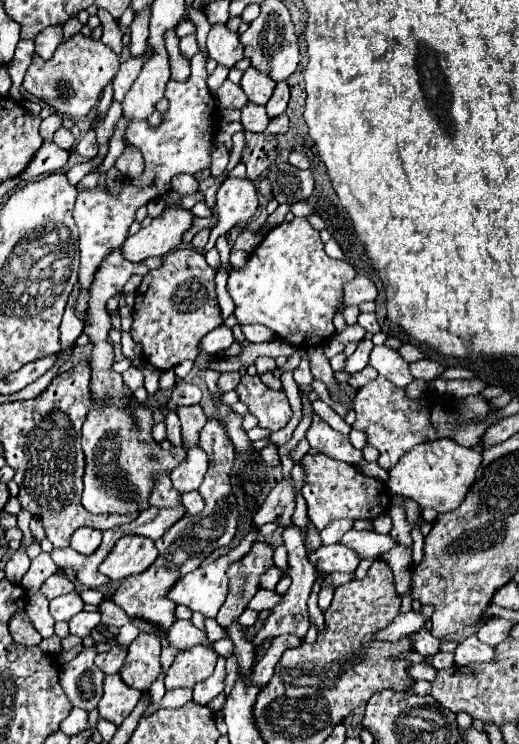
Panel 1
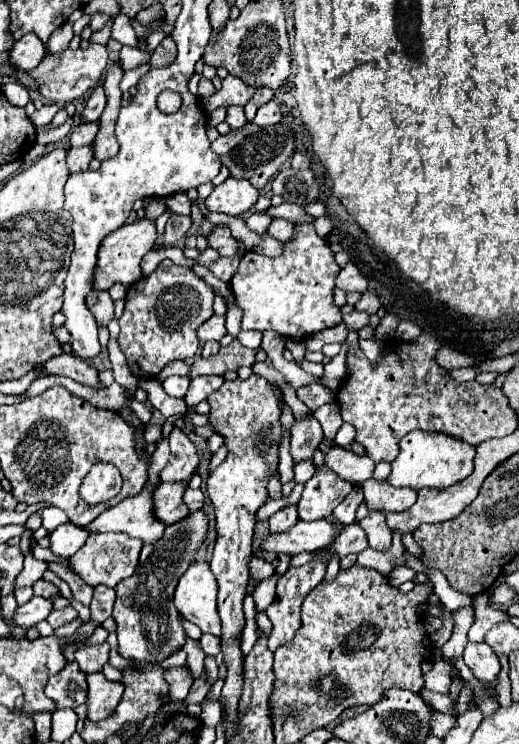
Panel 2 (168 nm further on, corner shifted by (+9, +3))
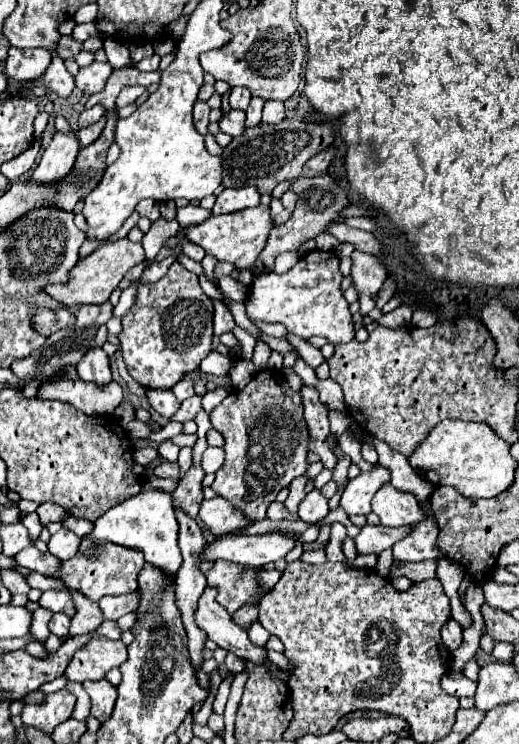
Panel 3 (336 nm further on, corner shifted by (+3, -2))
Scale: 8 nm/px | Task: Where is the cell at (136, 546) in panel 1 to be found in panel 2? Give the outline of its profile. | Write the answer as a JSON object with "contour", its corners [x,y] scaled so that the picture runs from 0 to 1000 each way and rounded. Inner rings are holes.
{"contour":[[[173,716],[162,735],[146,741],[131,754],[135,765],[162,778],[173,789],[204,786],[224,789],[235,778],[250,776],[266,759],[266,746],[274,738],[274,727],[262,727],[258,722],[239,722],[239,716]]]}

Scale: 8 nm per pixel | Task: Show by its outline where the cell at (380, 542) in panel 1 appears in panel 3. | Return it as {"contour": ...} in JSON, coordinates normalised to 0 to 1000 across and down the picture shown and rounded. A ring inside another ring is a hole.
{"contour":[[[547,718],[513,720],[443,720],[416,726],[405,737],[393,737],[393,753],[439,753],[486,763],[501,763],[516,755],[551,750],[551,745],[574,731],[570,723]]]}

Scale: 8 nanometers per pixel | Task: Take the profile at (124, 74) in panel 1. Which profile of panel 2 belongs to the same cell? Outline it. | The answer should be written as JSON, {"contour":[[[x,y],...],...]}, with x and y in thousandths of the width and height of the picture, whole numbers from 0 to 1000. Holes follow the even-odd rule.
{"contour":[[[185,117],[173,128],[173,133],[166,136],[166,144],[158,149],[158,165],[177,165],[177,163],[189,163],[197,149],[200,149],[200,141],[204,141],[204,130],[200,130],[200,120],[197,117]]]}

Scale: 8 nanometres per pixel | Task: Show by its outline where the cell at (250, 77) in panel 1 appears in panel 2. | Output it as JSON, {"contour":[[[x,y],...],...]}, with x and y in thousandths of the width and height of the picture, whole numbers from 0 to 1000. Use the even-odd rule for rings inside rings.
{"contour":[[[439,101],[432,109],[428,109],[428,120],[416,122],[405,133],[397,133],[389,138],[393,149],[405,152],[420,144],[439,144],[439,141],[474,141],[486,128],[489,128],[493,120],[486,120],[482,114],[470,114],[470,109],[462,109],[459,103],[447,103]]]}

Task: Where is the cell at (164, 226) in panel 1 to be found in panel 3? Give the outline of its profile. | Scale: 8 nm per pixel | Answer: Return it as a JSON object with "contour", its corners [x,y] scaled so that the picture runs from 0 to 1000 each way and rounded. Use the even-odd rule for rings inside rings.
{"contour":[[[247,320],[235,323],[212,323],[200,325],[193,333],[185,333],[177,341],[170,341],[162,349],[154,349],[135,363],[131,382],[92,382],[85,390],[112,406],[119,406],[131,414],[154,411],[154,409],[200,409],[208,406],[216,390],[231,382],[231,376],[243,371],[243,366],[281,349],[274,325],[254,325]]]}

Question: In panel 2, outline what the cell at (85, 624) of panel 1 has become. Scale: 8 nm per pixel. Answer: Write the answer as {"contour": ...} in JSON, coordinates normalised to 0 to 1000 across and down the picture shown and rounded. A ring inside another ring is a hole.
{"contour":[[[123,816],[123,819],[112,819],[112,821],[100,821],[96,827],[92,827],[92,837],[104,843],[104,845],[112,845],[116,840],[127,840],[127,837],[135,837],[135,835],[143,835],[146,832],[146,821],[139,819],[139,816]]]}

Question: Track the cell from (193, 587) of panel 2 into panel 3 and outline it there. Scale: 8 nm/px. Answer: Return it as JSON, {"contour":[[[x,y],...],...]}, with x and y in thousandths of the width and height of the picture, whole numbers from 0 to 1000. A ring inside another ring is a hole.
{"contour":[[[397,788],[393,798],[382,806],[374,833],[382,841],[397,849],[397,855],[416,863],[424,871],[470,884],[470,887],[489,887],[493,892],[505,892],[516,887],[513,871],[497,871],[478,860],[474,847],[455,841],[447,836],[447,828],[439,820],[416,809],[420,793],[408,788]]]}

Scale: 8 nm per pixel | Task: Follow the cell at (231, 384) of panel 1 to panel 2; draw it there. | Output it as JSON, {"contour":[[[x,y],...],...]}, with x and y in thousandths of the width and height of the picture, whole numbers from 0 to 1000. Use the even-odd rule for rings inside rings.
{"contour":[[[374,507],[366,512],[366,520],[355,531],[355,539],[362,547],[378,547],[385,539],[393,539],[401,534],[401,528],[416,526],[416,520],[424,520],[432,515],[428,507]]]}

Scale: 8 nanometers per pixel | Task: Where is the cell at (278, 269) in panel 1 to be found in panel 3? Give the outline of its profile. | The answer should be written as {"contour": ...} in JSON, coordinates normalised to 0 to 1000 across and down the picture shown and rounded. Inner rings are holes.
{"contour":[[[605,336],[574,349],[570,358],[563,358],[551,368],[532,368],[532,366],[513,366],[513,368],[493,368],[482,382],[482,395],[474,406],[474,422],[482,430],[501,430],[501,433],[539,433],[555,441],[559,449],[570,449],[586,457],[609,446],[609,452],[632,454],[640,462],[659,462],[674,460],[682,454],[682,435],[678,435],[678,422],[671,417],[671,406],[659,398],[655,379],[659,379],[659,366],[651,363],[655,347],[644,339],[620,339]]]}

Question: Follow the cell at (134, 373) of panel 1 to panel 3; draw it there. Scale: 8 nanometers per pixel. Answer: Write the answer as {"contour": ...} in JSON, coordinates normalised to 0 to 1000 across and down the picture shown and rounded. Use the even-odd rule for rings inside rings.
{"contour":[[[123,511],[123,513],[89,513],[73,522],[73,538],[123,538],[143,543],[154,554],[193,559],[220,556],[220,548],[239,538],[235,522],[227,513],[208,513],[189,519],[162,511]]]}

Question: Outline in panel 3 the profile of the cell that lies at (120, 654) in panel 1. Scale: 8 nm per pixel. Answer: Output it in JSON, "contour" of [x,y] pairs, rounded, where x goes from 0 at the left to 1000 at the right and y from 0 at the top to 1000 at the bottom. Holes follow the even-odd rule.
{"contour":[[[177,858],[158,868],[127,898],[127,909],[139,917],[197,914],[208,901],[227,898],[243,887],[243,866],[208,858]]]}

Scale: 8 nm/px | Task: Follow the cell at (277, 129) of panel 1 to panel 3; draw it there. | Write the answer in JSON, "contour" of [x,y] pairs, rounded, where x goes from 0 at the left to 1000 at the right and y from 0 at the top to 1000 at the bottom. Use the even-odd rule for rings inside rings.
{"contour":[[[516,134],[509,140],[509,151],[505,151],[505,164],[509,167],[536,167],[547,161],[547,140],[536,134]]]}

